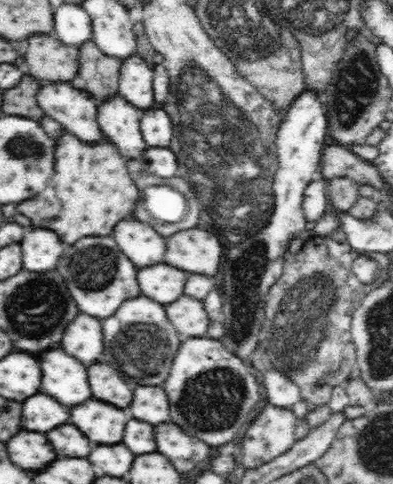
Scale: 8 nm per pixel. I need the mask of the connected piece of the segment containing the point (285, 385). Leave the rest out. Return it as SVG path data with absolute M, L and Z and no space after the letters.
M274 367L269 369L269 372L264 372L263 386L269 403L291 409L295 402L302 400L299 387L285 374L281 374Z

